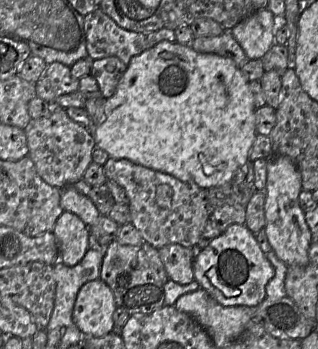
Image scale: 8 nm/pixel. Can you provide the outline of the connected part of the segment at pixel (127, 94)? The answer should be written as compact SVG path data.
M161 41L141 54L132 57L115 93L106 100L101 122L92 129L92 136L96 146L104 150L109 158L127 159L135 164L169 174L182 182L202 189L221 186L231 182L237 170L249 161L248 154L257 135L255 129L256 108L248 82L249 80L244 76L241 68L230 58L213 53L198 52L192 47L176 41Z

